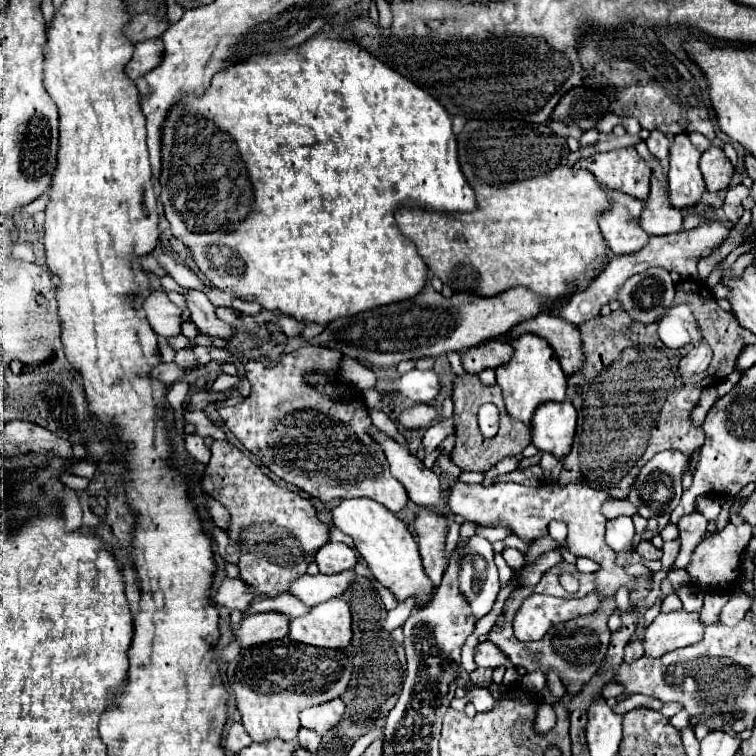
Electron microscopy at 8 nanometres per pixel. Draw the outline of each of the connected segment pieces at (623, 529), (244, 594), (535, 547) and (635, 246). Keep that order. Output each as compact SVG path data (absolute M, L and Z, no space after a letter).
M616 517L606 525L606 545L612 551L628 551L634 537L634 523L630 517Z
M224 579L214 601L218 605L224 605L228 609L238 609L242 613L254 601L254 591L242 579Z
M544 535L544 537L536 539L536 541L532 543L532 549L524 555L524 557L526 557L526 565L530 565L538 555L542 555L542 553L546 553L546 551L552 551L552 549L558 549L558 547L564 547L564 545L566 545L566 543L554 541L550 535Z
M606 189L606 193L612 207L600 215L598 225L608 241L608 247L614 251L614 255L640 251L650 241L650 235L638 225L638 217L646 203L620 191Z

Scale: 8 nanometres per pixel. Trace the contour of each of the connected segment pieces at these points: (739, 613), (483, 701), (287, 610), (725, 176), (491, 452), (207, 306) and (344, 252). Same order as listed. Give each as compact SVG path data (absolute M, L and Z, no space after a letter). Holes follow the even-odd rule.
M738 591L738 593L730 595L728 603L724 605L724 609L720 613L720 623L736 625L738 621L744 619L744 615L750 611L750 607L752 607L752 599L744 591Z
M472 687L472 705L477 712L490 711L490 707L494 707L496 699L490 695L488 689L484 687Z
M282 593L278 597L270 597L270 599L262 599L262 601L254 601L250 611L244 613L244 617L256 613L256 611L278 611L278 613L284 613L288 617L302 617L310 611L310 607L302 601L298 601L294 595L290 593Z
M710 147L708 151L702 153L700 171L704 177L706 189L716 191L716 193L728 189L730 179L734 175L734 167L720 147Z
M460 375L454 381L454 421L456 421L456 447L450 455L450 459L462 467L464 471L488 471L494 467L496 461L500 461L504 455L520 455L524 451L524 447L530 445L530 429L516 419L510 419L510 415L504 409L504 399L502 399L502 389L498 385L482 385L478 375ZM484 403L494 403L500 409L500 431L496 437L486 439L482 437L480 429L478 429L478 409Z
M188 289L184 293L184 297L188 301L190 319L196 323L200 333L210 335L210 337L220 337L220 339L230 339L234 335L232 325L228 325L216 317L216 307L208 301L208 297L202 291Z
M320 31L290 51L250 55L250 59L244 59L242 63L214 75L206 95L188 95L186 99L178 99L178 103L174 103L162 129L160 199L172 235L188 247L192 261L214 287L240 299L256 301L270 311L280 309L282 313L304 323L328 323L338 317L350 317L380 305L410 299L424 289L428 269L418 255L416 245L400 233L394 221L396 207L422 207L446 213L464 213L476 209L476 195L466 183L458 165L456 137L452 133L452 119L446 109L424 89L362 49L356 41L344 39L332 31Z

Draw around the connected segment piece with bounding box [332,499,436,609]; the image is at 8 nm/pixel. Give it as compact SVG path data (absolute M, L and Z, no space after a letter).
M346 499L340 501L340 505L332 511L332 521L334 525L350 535L356 543L356 549L360 551L362 559L368 563L372 575L392 591L398 603L406 599L416 599L416 609L424 607L430 599L432 593L436 591L434 583L430 583L422 559L418 553L418 543L414 541L412 533L400 521L394 513L390 513L384 505L372 501L372 499Z

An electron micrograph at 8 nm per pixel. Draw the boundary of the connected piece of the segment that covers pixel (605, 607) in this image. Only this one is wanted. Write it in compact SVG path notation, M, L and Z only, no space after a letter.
M560 561L558 565L554 565L552 569L548 569L540 583L534 585L534 587L518 587L506 601L504 609L502 609L502 625L494 625L488 633L488 639L492 643L496 643L508 657L514 665L520 665L524 667L528 673L532 671L542 671L542 673L548 673L550 669L556 669L562 683L568 683L568 695L576 695L584 683L588 683L594 673L598 671L598 667L602 665L604 661L604 655L606 655L606 649L608 649L608 643L610 643L610 629L608 629L608 617L616 611L616 601L614 597L610 599L602 599L602 603L598 605L598 609L590 615L582 615L582 617L576 617L576 619L570 619L566 625L558 625L556 629L548 631L540 641L528 641L528 643L522 643L514 637L514 631L512 628L512 621L517 612L517 609L522 604L530 593L546 593L554 597L582 597L582 595L590 595L590 591L598 591L598 587L594 585L594 573L578 573L578 579L580 579L580 589L576 593L566 593L564 587L558 583L558 573L560 571L570 571L572 575L576 575L576 565L570 565L566 561Z

